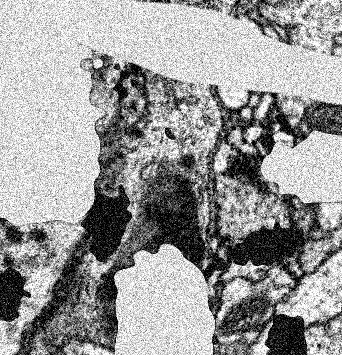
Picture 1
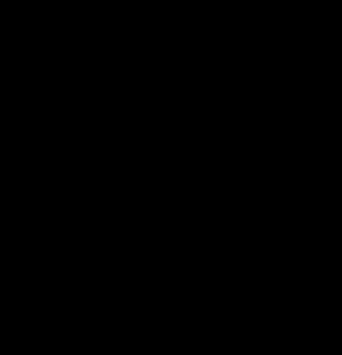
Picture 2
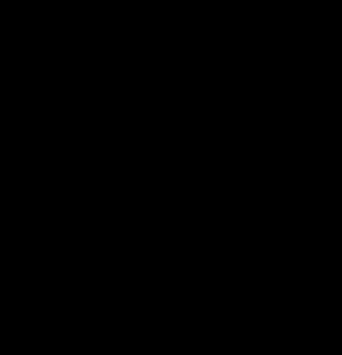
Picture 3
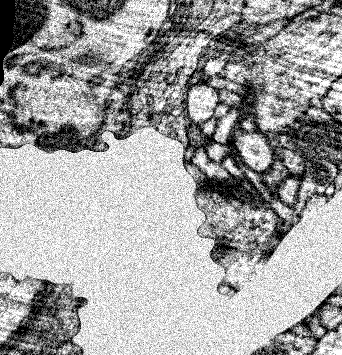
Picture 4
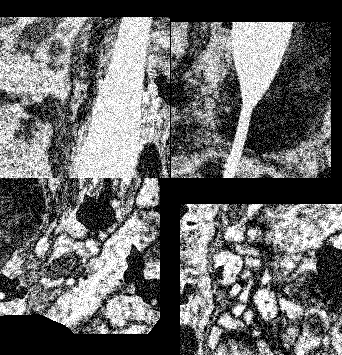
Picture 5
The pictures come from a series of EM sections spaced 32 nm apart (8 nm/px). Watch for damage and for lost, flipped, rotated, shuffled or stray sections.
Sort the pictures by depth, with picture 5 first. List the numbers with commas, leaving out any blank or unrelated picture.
5, 4, 1

